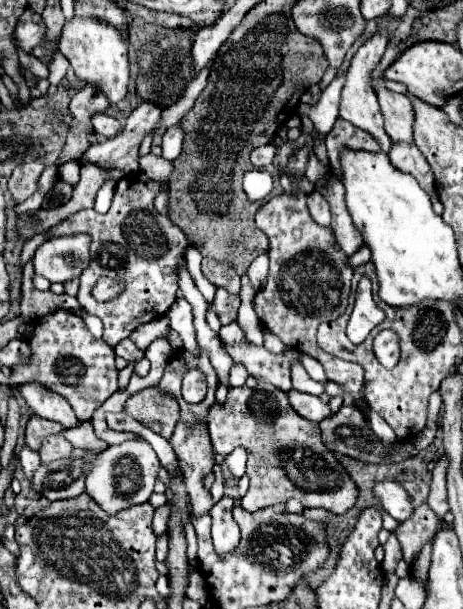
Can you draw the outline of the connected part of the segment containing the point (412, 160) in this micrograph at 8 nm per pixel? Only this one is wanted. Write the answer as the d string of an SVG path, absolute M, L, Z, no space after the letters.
M398 142L398 144L392 144L390 152L388 152L392 164L402 170L402 172L410 172L414 174L414 178L418 180L418 184L432 196L432 206L434 206L434 212L442 214L442 204L434 192L434 176L432 176L432 170L426 162L426 158L422 156L422 152L418 150L416 144L406 144L406 142Z

